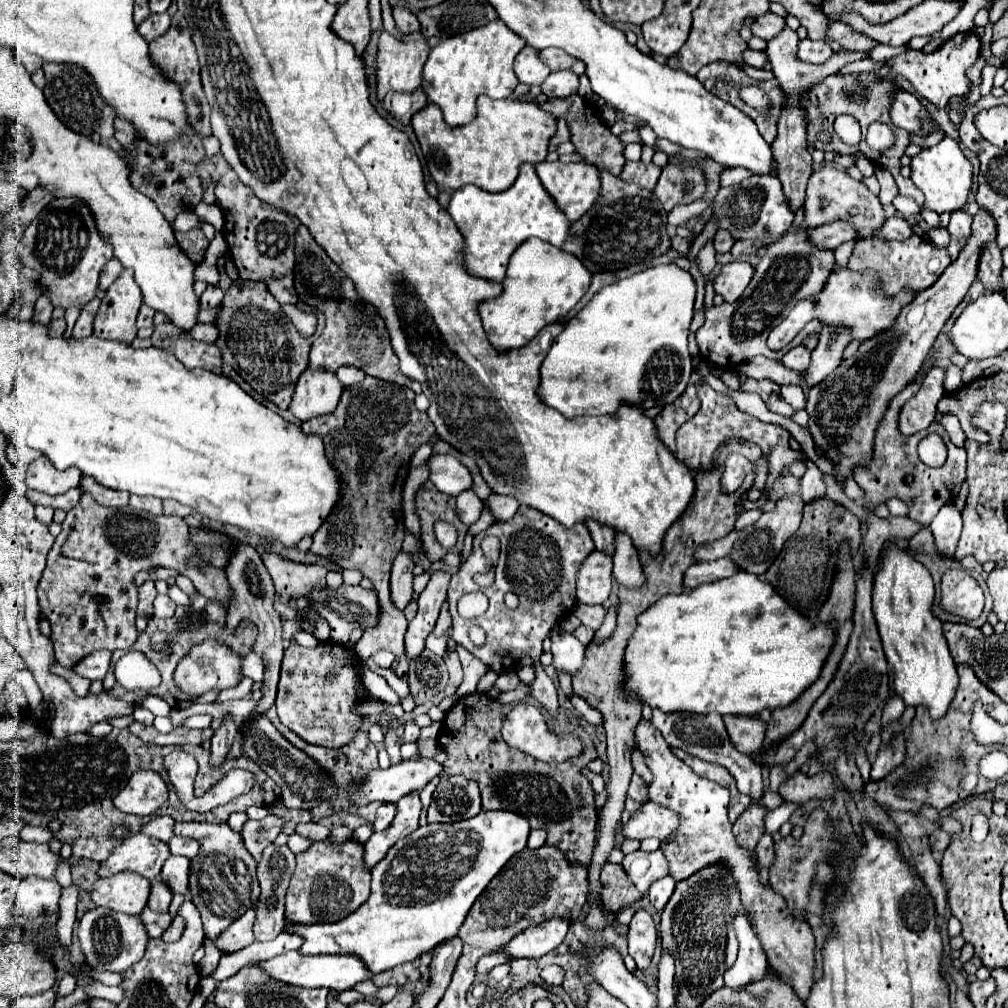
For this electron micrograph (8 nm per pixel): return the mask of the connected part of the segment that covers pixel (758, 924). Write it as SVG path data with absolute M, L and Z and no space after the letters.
M639 721L639 725L635 727L635 743L639 747L639 751L643 753L649 769L653 771L653 783L649 785L649 801L661 803L663 807L671 807L673 811L679 813L681 823L675 829L675 835L671 835L671 839L661 843L661 851L667 855L667 861L671 863L671 877L675 877L675 881L687 879L691 877L695 871L703 869L705 865L711 863L727 863L727 867L731 867L731 875L735 875L735 883L739 883L739 893L743 899L743 905L749 907L749 911L755 917L755 929L757 929L757 937L767 953L767 961L771 967L775 967L775 971L779 971L779 975L793 987L793 991L799 995L799 999L807 1001L807 995L815 983L813 979L813 971L815 971L815 937L811 927L807 925L807 921L799 921L795 919L789 911L787 905L783 903L783 897L779 893L775 893L771 887L763 887L759 883L759 875L757 875L757 859L755 853L743 851L739 847L739 843L735 841L735 835L731 831L731 823L727 819L727 805L731 799L731 793L725 787L719 787L719 783L711 781L711 779L703 779L699 775L695 775L691 771L691 767L687 767L683 761L679 761L673 753L671 747L667 747L663 735L659 733L659 729L651 723L651 721Z

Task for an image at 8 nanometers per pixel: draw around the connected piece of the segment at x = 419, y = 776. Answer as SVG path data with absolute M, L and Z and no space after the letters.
M411 757L389 769L377 769L367 775L367 781L361 789L353 791L353 801L365 805L369 801L397 803L401 797L421 791L431 779L443 777L445 769L435 759Z

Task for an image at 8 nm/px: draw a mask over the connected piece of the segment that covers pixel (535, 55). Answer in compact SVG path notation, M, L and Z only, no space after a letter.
M525 47L515 57L515 75L519 77L521 83L541 85L549 73L551 69L539 59L539 51L533 47Z

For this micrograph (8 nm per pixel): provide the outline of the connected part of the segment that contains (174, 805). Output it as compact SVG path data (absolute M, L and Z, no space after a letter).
M169 785L169 801L167 801L155 815L169 815L169 817L173 817L177 823L179 823L179 821L199 821L199 813L183 811L183 809L181 809L181 799L177 797L173 785Z

